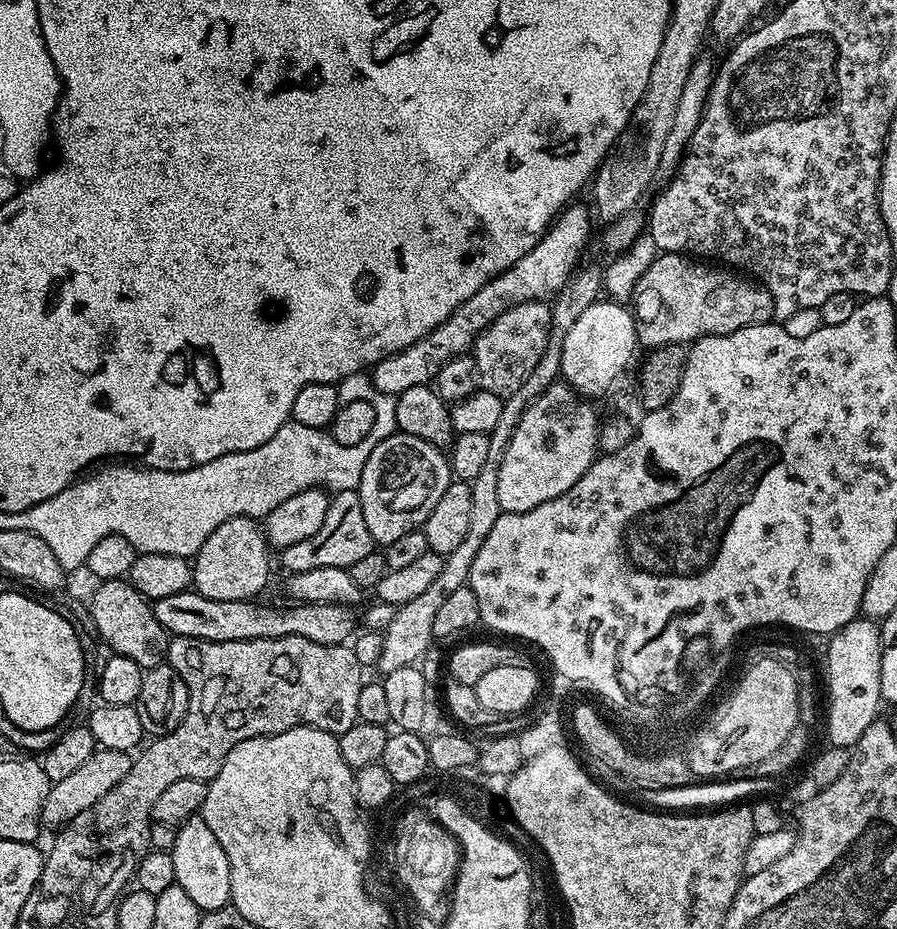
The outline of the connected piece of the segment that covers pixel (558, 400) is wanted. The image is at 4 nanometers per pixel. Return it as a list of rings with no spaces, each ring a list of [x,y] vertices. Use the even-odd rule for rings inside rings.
[[[557,382],[550,385],[525,410],[506,446],[506,454],[498,470],[498,502],[501,512],[534,510],[534,506],[542,506],[542,502],[550,502],[566,494],[566,490],[570,490],[570,486],[574,486],[574,482],[578,482],[578,478],[590,470],[592,463],[598,459],[598,419],[595,410],[588,404],[591,403],[570,385]]]

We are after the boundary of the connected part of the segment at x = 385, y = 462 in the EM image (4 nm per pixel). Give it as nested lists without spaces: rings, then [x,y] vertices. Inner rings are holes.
[[[399,430],[382,442],[378,442],[378,446],[370,450],[370,458],[366,458],[366,466],[362,466],[362,478],[358,489],[362,502],[362,515],[366,518],[366,527],[369,528],[373,541],[377,545],[386,546],[402,538],[402,534],[423,529],[426,518],[430,518],[430,510],[438,506],[442,494],[446,494],[452,483],[454,483],[452,465],[448,463],[447,455],[430,442]]]

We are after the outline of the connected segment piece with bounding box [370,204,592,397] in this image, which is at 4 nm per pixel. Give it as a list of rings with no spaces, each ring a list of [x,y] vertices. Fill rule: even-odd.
[[[574,205],[564,208],[533,250],[523,255],[514,266],[488,280],[486,286],[482,286],[476,294],[470,294],[470,298],[466,298],[466,302],[462,302],[462,306],[458,306],[458,310],[454,310],[454,314],[450,314],[450,318],[446,318],[442,326],[430,330],[430,334],[406,346],[406,350],[398,350],[385,360],[379,360],[370,372],[371,387],[377,392],[398,397],[412,386],[431,385],[438,370],[442,370],[442,366],[446,366],[446,362],[450,362],[455,356],[465,355],[475,345],[480,334],[506,310],[526,301],[545,301],[555,297],[579,265],[578,260],[592,230],[591,213],[588,214],[582,206]]]

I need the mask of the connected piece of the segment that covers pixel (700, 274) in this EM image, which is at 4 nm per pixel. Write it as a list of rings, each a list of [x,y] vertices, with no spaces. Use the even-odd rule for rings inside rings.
[[[666,252],[657,255],[656,260],[650,262],[646,272],[638,278],[630,297],[630,311],[636,318],[637,341],[651,350],[667,344],[688,346],[693,340],[704,336],[725,336],[746,326],[769,323],[774,317],[774,302],[772,295],[747,275],[689,258],[679,252]]]

